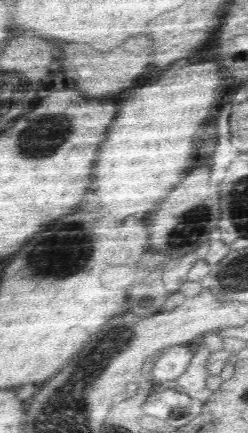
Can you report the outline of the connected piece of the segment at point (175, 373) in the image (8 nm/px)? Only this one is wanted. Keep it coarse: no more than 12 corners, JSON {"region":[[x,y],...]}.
{"region":[[176,345],[155,356],[149,378],[162,384],[178,378],[192,350]]}

